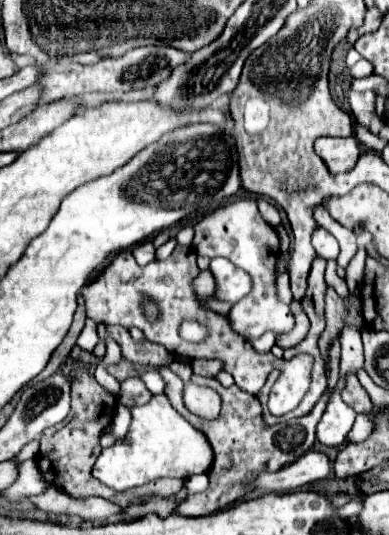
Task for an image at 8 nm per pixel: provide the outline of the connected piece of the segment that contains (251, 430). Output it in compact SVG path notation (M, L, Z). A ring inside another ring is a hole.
M156 366L156 370L160 372L160 376L166 382L166 390L164 394L168 396L170 404L200 432L206 434L208 442L214 448L214 464L208 472L210 478L210 486L208 490L188 496L180 506L178 506L178 514L182 516L206 516L212 514L216 510L222 510L242 498L246 498L250 494L250 484L262 474L262 472L276 472L280 468L284 468L286 464L296 462L300 456L304 456L312 444L316 442L316 426L326 410L326 402L328 402L328 394L322 396L322 400L314 406L314 410L304 416L304 418L294 418L294 420L286 420L278 426L266 426L264 418L262 418L262 408L256 396L250 396L248 392L242 392L236 386L224 388L216 378L204 378L204 376L192 376L192 382L198 386L208 386L214 388L220 398L222 398L222 410L218 414L218 418L214 420L206 420L200 418L192 412L188 412L182 404L182 380L178 380L178 376L174 376L166 366Z

